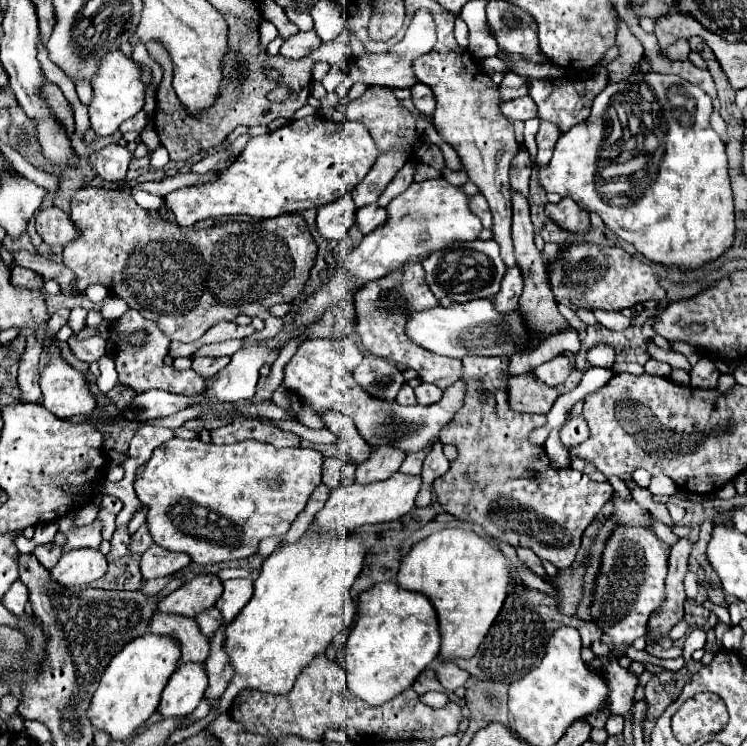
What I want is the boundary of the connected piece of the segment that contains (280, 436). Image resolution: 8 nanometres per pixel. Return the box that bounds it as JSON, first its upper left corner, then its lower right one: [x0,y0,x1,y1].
[211,419,301,447]

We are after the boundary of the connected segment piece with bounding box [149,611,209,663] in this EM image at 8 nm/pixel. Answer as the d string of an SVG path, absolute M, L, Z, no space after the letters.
M155 611L149 631L155 635L167 635L181 645L181 663L203 663L209 657L209 637L205 637L195 619L181 615L167 615Z

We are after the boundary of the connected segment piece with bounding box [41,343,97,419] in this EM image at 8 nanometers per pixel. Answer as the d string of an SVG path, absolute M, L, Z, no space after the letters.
M55 343L49 347L49 357L49 365L41 371L43 405L61 419L95 411L95 397L91 395L83 375L61 359Z

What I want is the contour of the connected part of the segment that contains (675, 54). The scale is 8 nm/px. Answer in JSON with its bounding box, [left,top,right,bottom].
[661,39,689,59]

